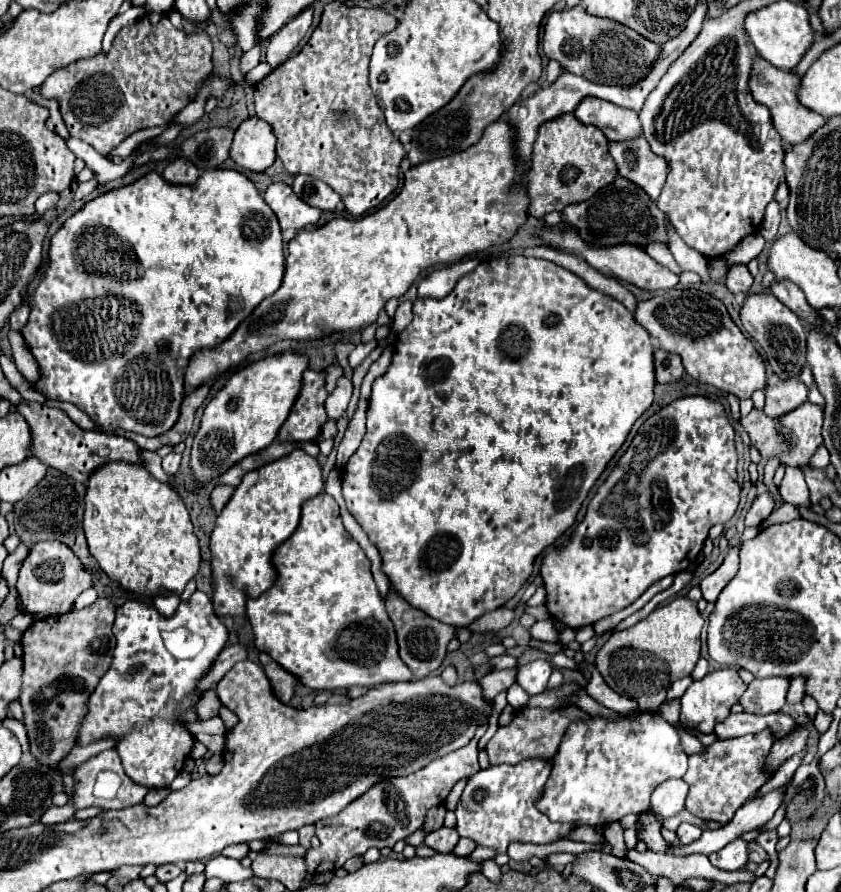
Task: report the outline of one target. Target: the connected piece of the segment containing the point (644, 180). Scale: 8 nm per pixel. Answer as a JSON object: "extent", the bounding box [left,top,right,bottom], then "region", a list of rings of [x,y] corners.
{"extent":[610,136,666,200],"region":[[[644,136],[630,142],[610,142],[610,154],[622,178],[640,186],[652,200],[658,200],[666,182],[666,162],[650,150]]]}

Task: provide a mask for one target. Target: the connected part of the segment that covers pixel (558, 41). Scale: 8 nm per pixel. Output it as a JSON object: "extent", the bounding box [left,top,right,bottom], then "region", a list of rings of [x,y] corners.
{"extent":[542,6,660,84],"region":[[[582,6],[556,12],[552,10],[542,36],[542,52],[546,58],[556,60],[566,72],[584,76],[596,84],[632,84],[640,80],[650,64],[658,58],[660,46],[646,40],[632,28],[626,28],[614,20],[588,14]]]}

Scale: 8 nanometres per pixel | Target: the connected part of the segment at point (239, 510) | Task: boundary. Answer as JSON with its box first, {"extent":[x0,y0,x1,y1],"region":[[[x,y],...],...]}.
{"extent":[210,450,322,614],"region":[[[292,450],[280,460],[246,472],[230,502],[216,518],[216,528],[210,538],[216,614],[244,614],[246,598],[260,596],[270,588],[276,580],[274,566],[270,564],[274,548],[296,530],[302,504],[320,494],[322,488],[322,466],[304,450]]]}

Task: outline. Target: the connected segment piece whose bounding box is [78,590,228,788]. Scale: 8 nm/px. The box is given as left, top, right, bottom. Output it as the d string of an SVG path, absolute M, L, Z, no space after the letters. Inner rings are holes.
M196 590L188 602L180 602L178 610L170 618L160 616L150 604L144 604L144 602L138 602L138 600L126 602L124 606L120 606L116 610L114 634L116 634L116 640L118 640L116 650L114 650L114 660L112 660L110 670L106 672L106 676L102 676L98 688L90 696L88 714L86 714L86 720L82 722L82 732L78 734L78 744L86 746L86 744L92 744L92 742L102 740L106 736L118 736L120 738L118 752L120 752L126 776L140 786L168 788L170 782L182 770L182 766L184 766L184 762L190 756L190 750L194 746L194 738L182 726L180 714L184 710L194 710L194 704L200 700L202 694L194 694L194 688L196 688L200 676L212 666L212 662L218 656L218 652L222 650L222 646L226 646L228 630L216 618L210 598L204 592ZM180 626L190 628L192 632L196 632L204 638L204 650L190 660L174 658L164 648L164 642L162 642L164 630L174 630L174 628L180 628Z

